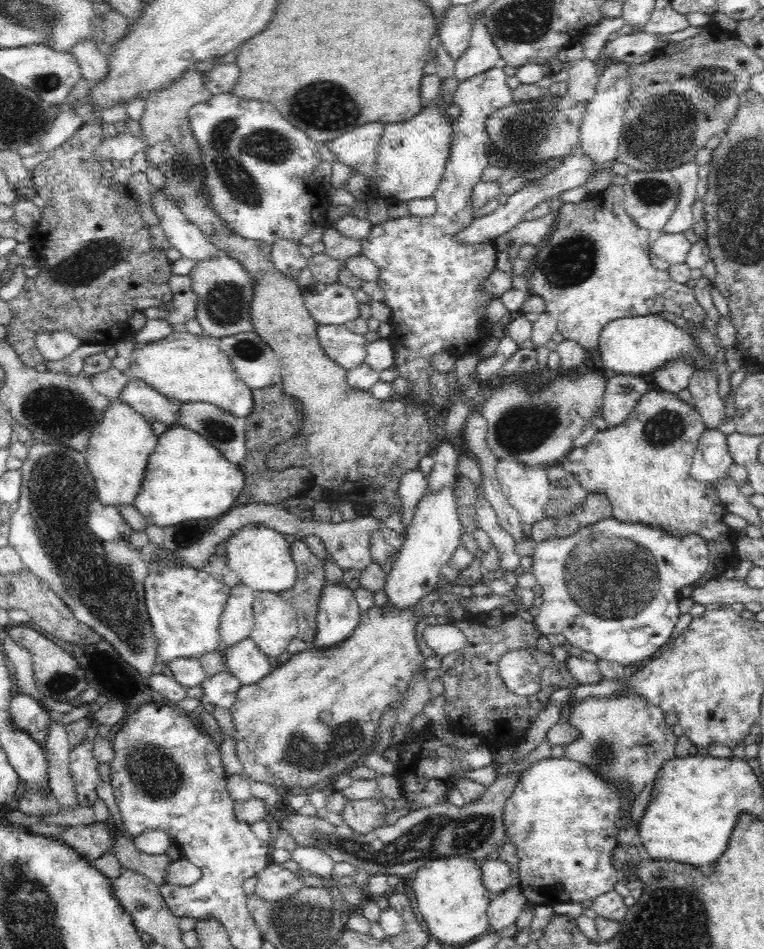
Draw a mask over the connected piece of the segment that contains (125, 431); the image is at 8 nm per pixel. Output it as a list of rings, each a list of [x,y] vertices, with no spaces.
[[[116,400],[102,415],[104,418],[92,430],[84,452],[87,467],[97,488],[97,497],[104,506],[133,505],[146,474],[149,456],[159,436],[154,434],[147,418],[128,403]]]

